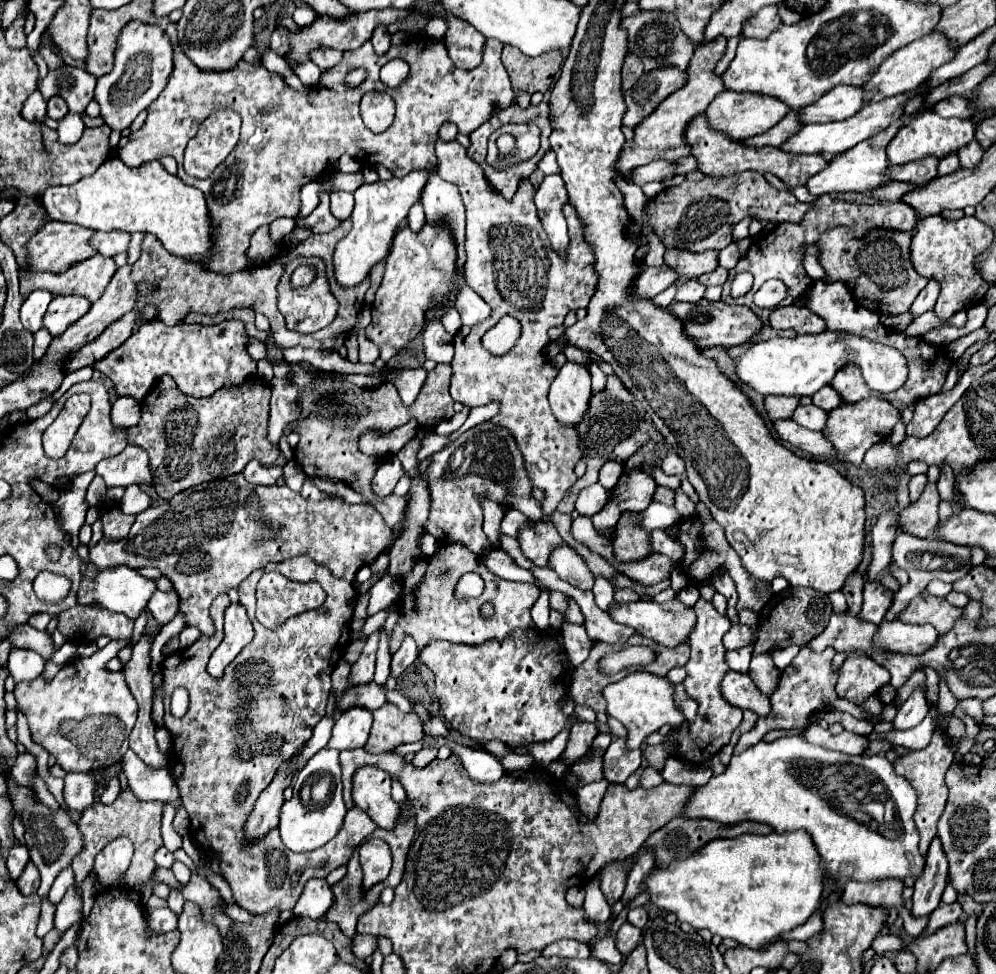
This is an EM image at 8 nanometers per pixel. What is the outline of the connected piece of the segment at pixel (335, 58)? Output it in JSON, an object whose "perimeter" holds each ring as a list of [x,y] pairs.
{"perimeter":[[[321,48],[321,50],[311,52],[311,60],[321,68],[321,72],[327,72],[327,70],[331,70],[333,66],[337,66],[343,60],[343,52]]]}

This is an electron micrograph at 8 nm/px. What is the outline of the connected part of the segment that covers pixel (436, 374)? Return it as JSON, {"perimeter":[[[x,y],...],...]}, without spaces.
{"perimeter":[[[437,364],[425,384],[423,384],[417,400],[413,402],[413,416],[423,426],[435,426],[441,420],[449,420],[453,410],[453,398],[449,392],[451,380],[451,366]]]}

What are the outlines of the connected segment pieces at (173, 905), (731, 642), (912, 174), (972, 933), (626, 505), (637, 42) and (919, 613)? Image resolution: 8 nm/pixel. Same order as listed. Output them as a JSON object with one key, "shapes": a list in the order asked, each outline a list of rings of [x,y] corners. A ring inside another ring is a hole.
{"shapes":[[[[177,884],[175,888],[171,888],[171,894],[169,894],[169,898],[167,898],[167,904],[169,904],[169,908],[175,912],[175,914],[181,914],[181,908],[183,908],[183,884]]],[[[733,624],[731,630],[723,636],[723,646],[727,650],[745,648],[745,646],[749,646],[753,642],[755,642],[755,632],[747,624]]],[[[925,156],[921,160],[913,160],[907,164],[889,166],[889,180],[927,184],[937,176],[937,164],[939,164],[937,156]]],[[[971,915],[965,921],[966,942],[968,951],[971,956],[975,956],[975,942],[976,942],[976,916]]],[[[631,470],[627,474],[623,472],[617,482],[615,496],[605,504],[601,512],[597,512],[591,518],[595,530],[603,534],[609,528],[613,528],[623,510],[643,512],[651,504],[655,490],[657,490],[657,482],[645,470]]],[[[643,10],[637,14],[631,14],[621,20],[619,28],[627,32],[627,50],[629,54],[637,54],[645,66],[645,72],[657,70],[657,68],[669,68],[675,66],[679,70],[689,68],[689,60],[693,58],[693,42],[679,30],[679,20],[675,12],[665,12],[665,10]],[[665,38],[671,38],[665,44]]],[[[927,596],[913,598],[911,604],[901,612],[899,620],[909,624],[933,624],[941,634],[949,632],[953,624],[963,616],[963,608],[955,608],[947,604],[943,598]]]]}

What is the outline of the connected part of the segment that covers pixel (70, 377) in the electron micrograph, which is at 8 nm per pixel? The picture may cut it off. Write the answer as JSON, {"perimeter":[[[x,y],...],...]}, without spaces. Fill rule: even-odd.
{"perimeter":[[[91,366],[83,367],[75,372],[69,373],[65,376],[60,388],[54,393],[55,401],[57,401],[65,392],[74,384],[86,382],[91,379],[93,368]]]}

